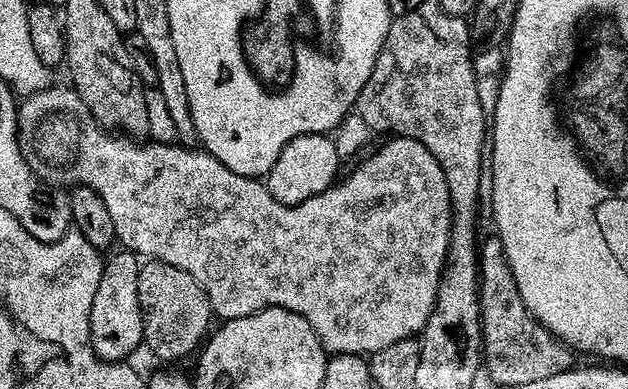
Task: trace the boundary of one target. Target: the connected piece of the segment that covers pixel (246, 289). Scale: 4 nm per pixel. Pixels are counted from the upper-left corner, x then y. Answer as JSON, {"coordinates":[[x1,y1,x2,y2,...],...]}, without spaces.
{"coordinates":[[52,84,46,90,36,94,26,95,18,103,17,117,30,157,33,159,33,170,44,183,54,184,59,188,74,188,78,185,91,186,101,200,105,200,105,208,109,208,109,216,113,220,113,228,118,245,122,249,139,255,140,259,153,262,173,264,173,268,181,268,181,272,189,272,197,284,205,292,212,311,220,314,220,319,240,318,246,314,256,314,270,306,285,308,289,312,297,312,297,316,305,316,317,332,324,350,328,355,357,354,370,356,381,348,389,348,397,340,414,338,422,331,424,324,433,312,433,304,437,300,439,281,443,275,443,265,447,263,447,249,451,235,451,201,449,188,445,184,445,172,441,172,441,164,433,160,433,152,425,148,425,144,412,142,410,138,392,137,372,158,364,157,359,167,342,180,336,181,325,192,313,196,296,206,286,206,277,200,267,190,260,179,237,176,237,172,229,172,221,160,214,158,202,148,188,148,183,144,157,142,154,140,132,140,119,132,104,128,94,118,89,108,81,100,77,91,66,86]]}

